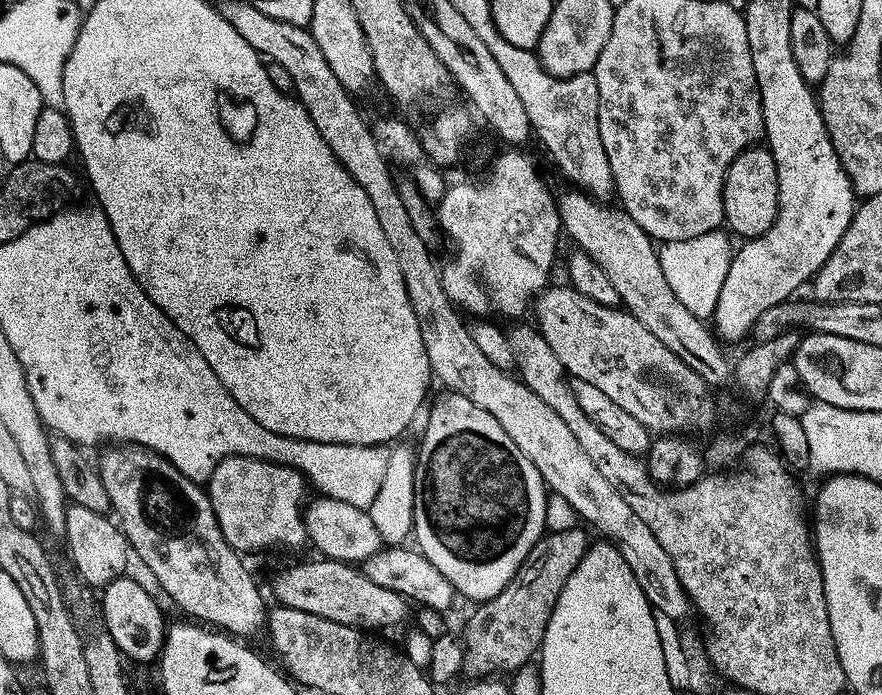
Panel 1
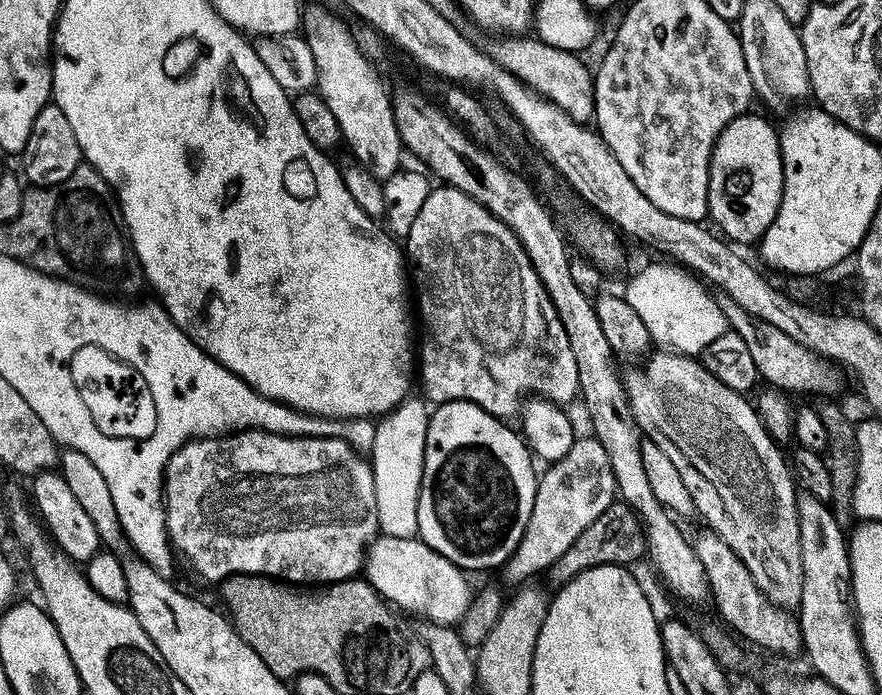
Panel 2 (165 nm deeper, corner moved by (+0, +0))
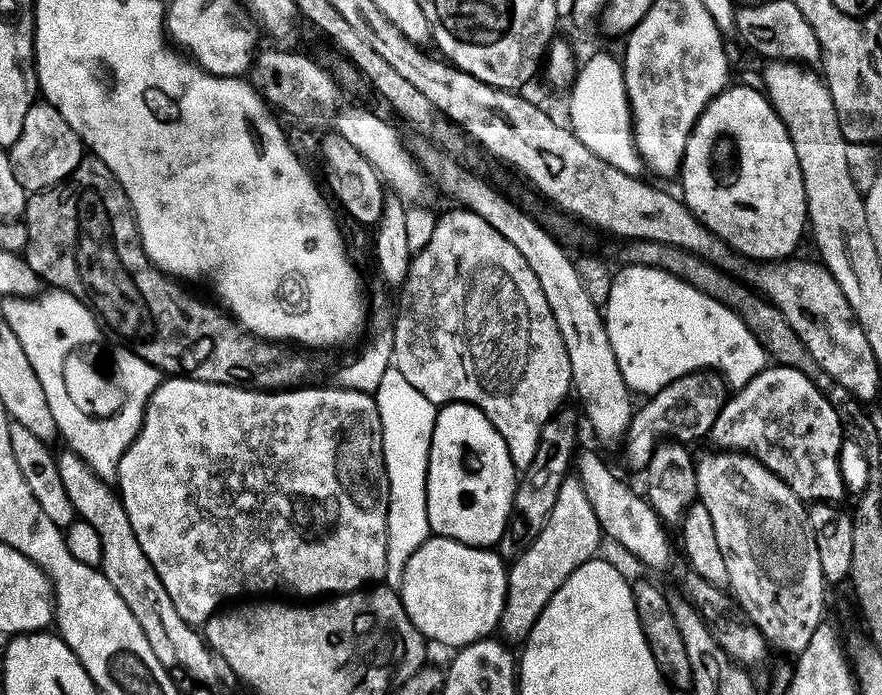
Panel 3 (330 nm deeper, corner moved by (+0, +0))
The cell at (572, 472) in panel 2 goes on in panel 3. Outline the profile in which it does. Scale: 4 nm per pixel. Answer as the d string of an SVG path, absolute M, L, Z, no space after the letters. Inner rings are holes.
M693 374L670 382L662 390L643 401L644 405L637 407L628 424L628 431L622 437L622 444L628 447L628 460L640 470L647 469L652 452L656 449L658 437L656 432L665 432L665 437L671 438L685 446L692 446L695 440L700 440L711 433L714 422L718 418L720 408L726 399L726 384L719 375Z

